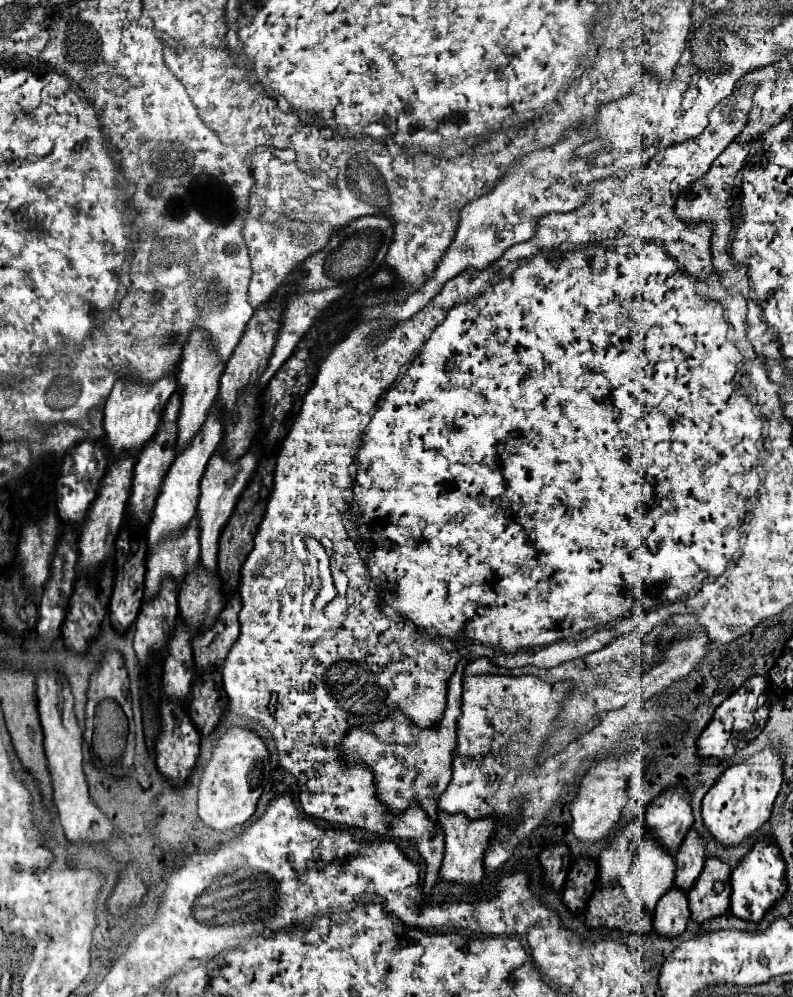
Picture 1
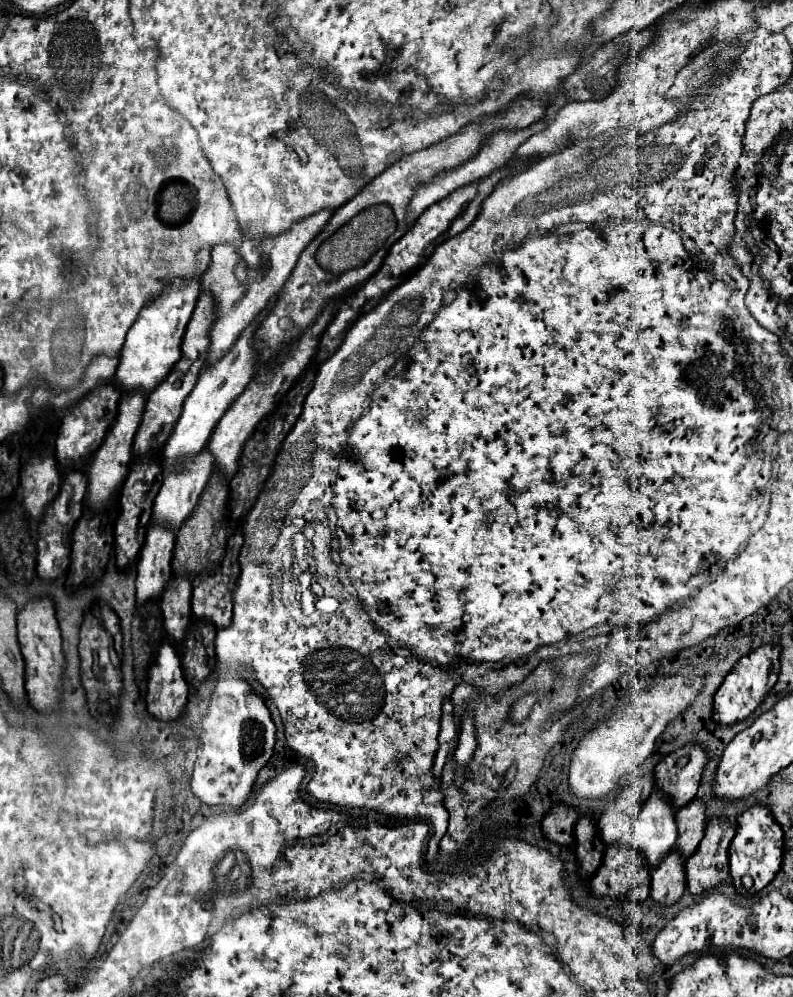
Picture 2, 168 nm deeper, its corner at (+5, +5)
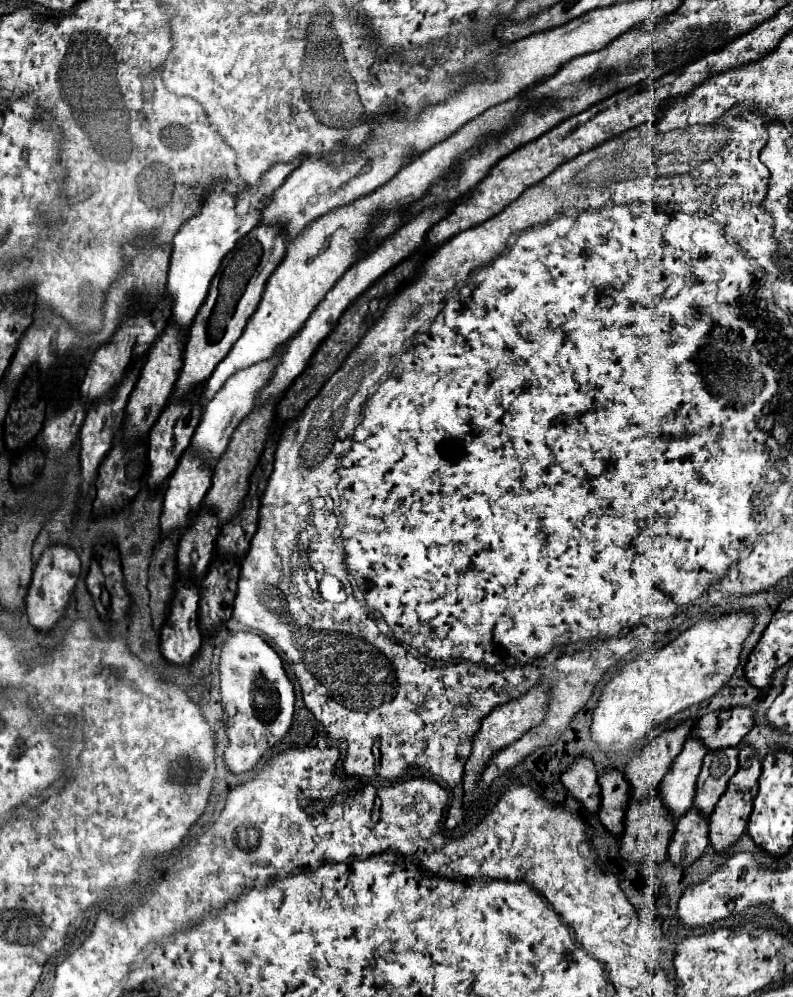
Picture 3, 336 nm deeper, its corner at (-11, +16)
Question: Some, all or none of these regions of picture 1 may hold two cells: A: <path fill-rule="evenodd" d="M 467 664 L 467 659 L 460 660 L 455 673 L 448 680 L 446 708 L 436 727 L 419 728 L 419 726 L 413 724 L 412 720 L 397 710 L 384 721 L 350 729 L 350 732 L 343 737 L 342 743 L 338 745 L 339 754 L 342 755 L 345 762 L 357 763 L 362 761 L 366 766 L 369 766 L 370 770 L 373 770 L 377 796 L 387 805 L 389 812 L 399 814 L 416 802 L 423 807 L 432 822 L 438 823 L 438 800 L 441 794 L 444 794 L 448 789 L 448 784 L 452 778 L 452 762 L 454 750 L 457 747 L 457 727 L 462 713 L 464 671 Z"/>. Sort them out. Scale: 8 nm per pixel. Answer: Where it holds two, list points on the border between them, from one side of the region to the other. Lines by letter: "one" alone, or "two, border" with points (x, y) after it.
A: one

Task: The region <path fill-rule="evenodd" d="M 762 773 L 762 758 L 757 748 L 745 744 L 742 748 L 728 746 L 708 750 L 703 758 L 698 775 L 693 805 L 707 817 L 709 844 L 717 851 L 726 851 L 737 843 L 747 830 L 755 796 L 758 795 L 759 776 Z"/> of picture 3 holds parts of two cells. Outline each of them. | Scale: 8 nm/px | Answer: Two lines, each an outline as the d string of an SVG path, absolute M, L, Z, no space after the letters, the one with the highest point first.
M745 744L739 748L738 771L728 781L727 790L718 800L716 807L710 816L709 823L709 844L717 851L726 851L737 843L744 830L747 830L750 813L753 810L755 796L758 795L759 776L762 773L762 758L757 748Z
M736 746L708 750L705 754L693 801L703 816L712 814L718 800L727 790L728 781L738 771L738 754L739 747Z

